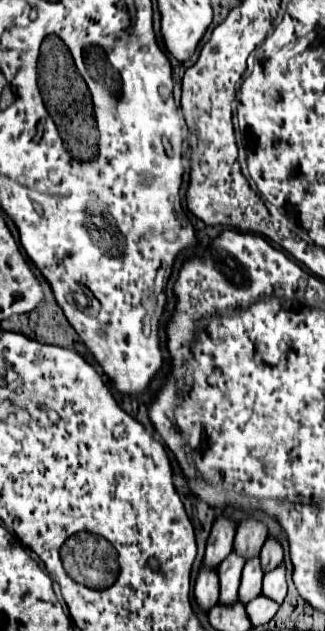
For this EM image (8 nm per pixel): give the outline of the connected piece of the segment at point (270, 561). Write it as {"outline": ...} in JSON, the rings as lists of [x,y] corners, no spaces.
{"outline":[[[267,539],[261,549],[261,569],[265,573],[269,573],[269,571],[273,571],[273,567],[279,567],[281,561],[283,561],[283,549],[281,549],[279,541]]]}

